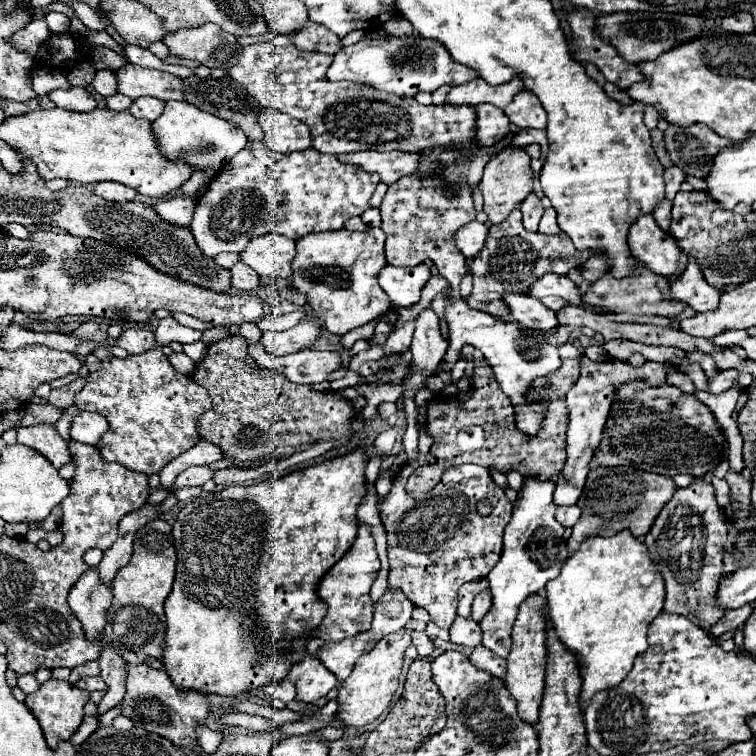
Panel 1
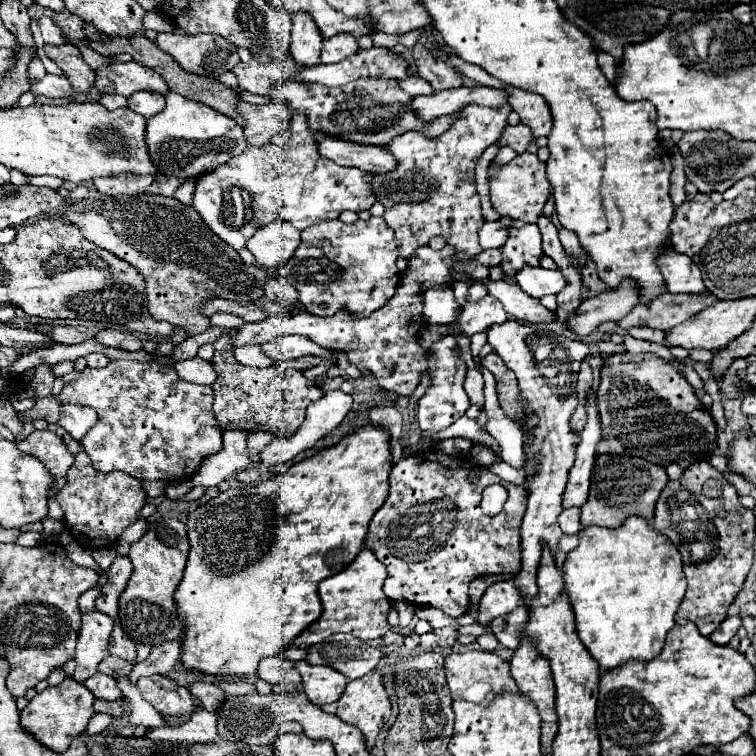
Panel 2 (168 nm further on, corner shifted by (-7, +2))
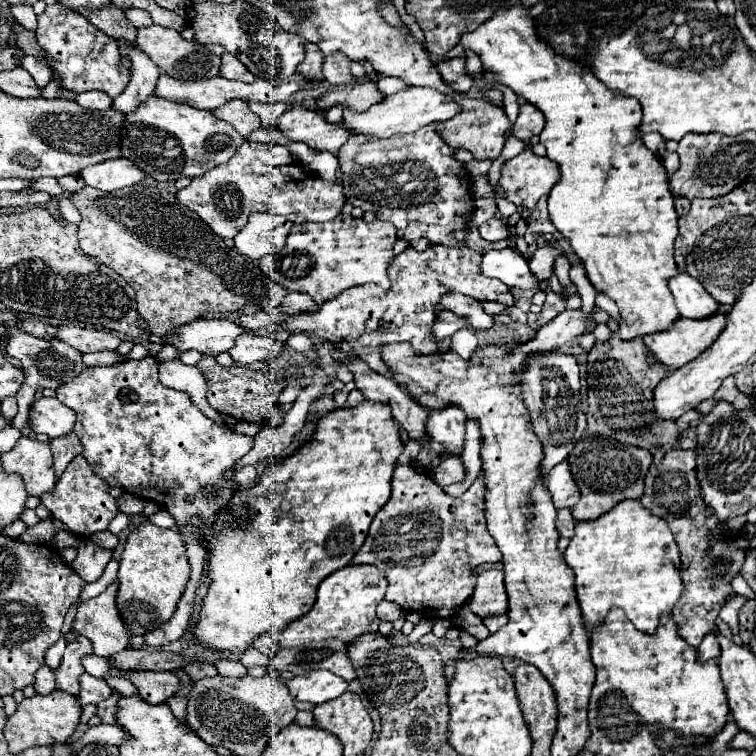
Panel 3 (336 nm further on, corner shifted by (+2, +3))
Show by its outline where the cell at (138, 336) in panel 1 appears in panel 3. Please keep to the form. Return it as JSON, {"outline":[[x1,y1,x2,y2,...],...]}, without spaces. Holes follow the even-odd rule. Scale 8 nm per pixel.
{"outline":[[59,326,55,338,77,348,81,354,101,352,101,350,117,350,117,346,121,344,121,338,111,332,87,330,87,328,77,328,77,326]]}

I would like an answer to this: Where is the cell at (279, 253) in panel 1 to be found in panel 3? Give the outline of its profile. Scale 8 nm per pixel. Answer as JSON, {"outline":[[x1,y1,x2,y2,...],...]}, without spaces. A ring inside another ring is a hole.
{"outline":[[255,212,245,228,233,238,235,248,243,256,259,260,267,254,279,252,285,246,291,226,293,222,289,218,275,216,271,212]]}

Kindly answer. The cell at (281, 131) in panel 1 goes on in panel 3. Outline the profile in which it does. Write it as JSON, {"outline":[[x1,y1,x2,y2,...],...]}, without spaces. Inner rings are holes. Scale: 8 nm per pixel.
{"outline":[[231,100,223,106,219,106,215,112,213,112,219,120,225,120,229,122,243,138,247,138,253,130,261,128,261,120,257,114,253,114,247,106,247,102,243,100]]}

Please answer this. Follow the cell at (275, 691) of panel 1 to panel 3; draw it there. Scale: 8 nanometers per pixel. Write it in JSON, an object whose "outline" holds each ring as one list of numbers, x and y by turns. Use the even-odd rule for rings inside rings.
{"outline":[[249,646,247,648,247,652,243,652,241,656,239,656,239,660,245,664,245,666,269,666,269,658,267,656,263,656,259,650,255,650,253,646]]}

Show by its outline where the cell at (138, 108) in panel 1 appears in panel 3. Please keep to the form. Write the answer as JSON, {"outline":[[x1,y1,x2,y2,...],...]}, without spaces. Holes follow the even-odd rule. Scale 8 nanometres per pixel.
{"outline":[[117,40,117,44,119,44,121,54,131,60,131,68,129,68,131,80,129,80,127,88,123,90,123,94,119,94,113,100,113,108,123,114,129,114,139,106,139,102,147,100,153,94,155,80,161,76,161,70,135,44,125,42,125,40]]}

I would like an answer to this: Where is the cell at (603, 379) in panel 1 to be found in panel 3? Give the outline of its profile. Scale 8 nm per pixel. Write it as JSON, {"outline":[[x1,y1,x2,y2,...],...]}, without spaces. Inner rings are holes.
{"outline":[[567,460,557,464,547,474,547,488,549,488,551,496,553,496,553,504,555,504,557,510,573,508,579,502,579,490,577,490,577,484,573,482]]}

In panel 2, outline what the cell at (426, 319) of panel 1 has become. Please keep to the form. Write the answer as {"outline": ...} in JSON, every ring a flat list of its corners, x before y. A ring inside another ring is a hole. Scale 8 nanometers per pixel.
{"outline":[[442,335,436,343,432,343,432,351,428,355,428,373,432,377,432,387,426,391,426,395,418,401,418,425,422,431,428,433,440,433,446,427,450,427,464,411,470,407,470,399,464,391,464,377,466,377,466,365,456,351,456,339,450,335]]}

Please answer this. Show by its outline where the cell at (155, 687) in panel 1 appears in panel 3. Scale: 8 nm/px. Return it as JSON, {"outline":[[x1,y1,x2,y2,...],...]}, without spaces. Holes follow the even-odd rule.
{"outline":[[113,674,113,676,109,676,109,678,105,678,107,680,107,684,115,690,115,692,119,692,119,694,129,694,129,696,133,696,133,694,137,694,137,690,135,690,135,686,125,678,125,676,119,676,119,674]]}

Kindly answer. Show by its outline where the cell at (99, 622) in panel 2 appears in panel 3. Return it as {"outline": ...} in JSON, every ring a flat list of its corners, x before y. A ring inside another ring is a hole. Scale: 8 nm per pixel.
{"outline":[[79,636,73,644,67,644,63,662,55,670,59,690,69,692,73,696,79,696,79,676,85,672,85,668,81,664,81,658,85,654,93,654,93,646,85,636]]}

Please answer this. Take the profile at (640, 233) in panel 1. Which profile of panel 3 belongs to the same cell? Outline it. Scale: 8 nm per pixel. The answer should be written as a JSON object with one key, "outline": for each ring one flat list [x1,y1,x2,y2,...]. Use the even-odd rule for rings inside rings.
{"outline":[[681,272,669,280,669,290,671,290,675,304,683,318,703,320,703,318,709,318,711,314,719,312,721,304,715,302,715,298,711,298,711,294,707,294,707,290,701,286,701,282,697,282,695,278,691,278,685,272]]}

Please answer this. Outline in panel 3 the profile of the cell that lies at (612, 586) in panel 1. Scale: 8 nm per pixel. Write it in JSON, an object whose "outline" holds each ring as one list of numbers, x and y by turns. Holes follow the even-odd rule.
{"outline":[[627,500,613,506,603,518,579,522,563,556,575,572,577,600,589,632,603,622,613,606,617,606,625,610,625,616,635,628,653,634,661,612,673,610,683,590,675,536,667,522,647,512,639,500]]}

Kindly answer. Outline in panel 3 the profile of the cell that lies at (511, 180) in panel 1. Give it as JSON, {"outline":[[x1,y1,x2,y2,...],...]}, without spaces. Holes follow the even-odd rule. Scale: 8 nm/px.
{"outline":[[529,148,503,164,499,184,507,192,507,200,515,206,533,210,543,194,547,194,559,178,555,162,533,154]]}

